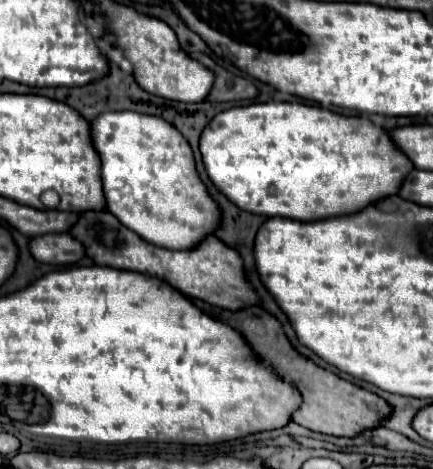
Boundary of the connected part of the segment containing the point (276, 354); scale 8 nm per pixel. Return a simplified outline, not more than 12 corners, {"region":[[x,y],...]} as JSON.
{"region":[[261,308],[225,312],[303,396],[293,422],[355,438],[391,406],[301,356]]}

